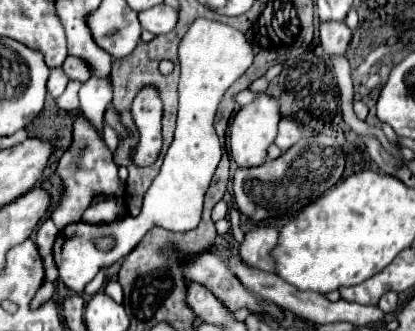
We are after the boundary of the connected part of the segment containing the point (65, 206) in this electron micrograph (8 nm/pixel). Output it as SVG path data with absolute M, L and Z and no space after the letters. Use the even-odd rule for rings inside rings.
M84 117L74 119L74 141L66 149L66 153L60 157L56 173L60 175L62 183L64 183L64 199L50 215L54 225L78 223L84 209L90 205L92 197L98 193L112 195L112 197L122 197L122 193L124 193L124 183L118 177L118 165L114 163L112 153L108 151L102 135L96 133L92 129L92 125L88 123L88 119L84 119Z

